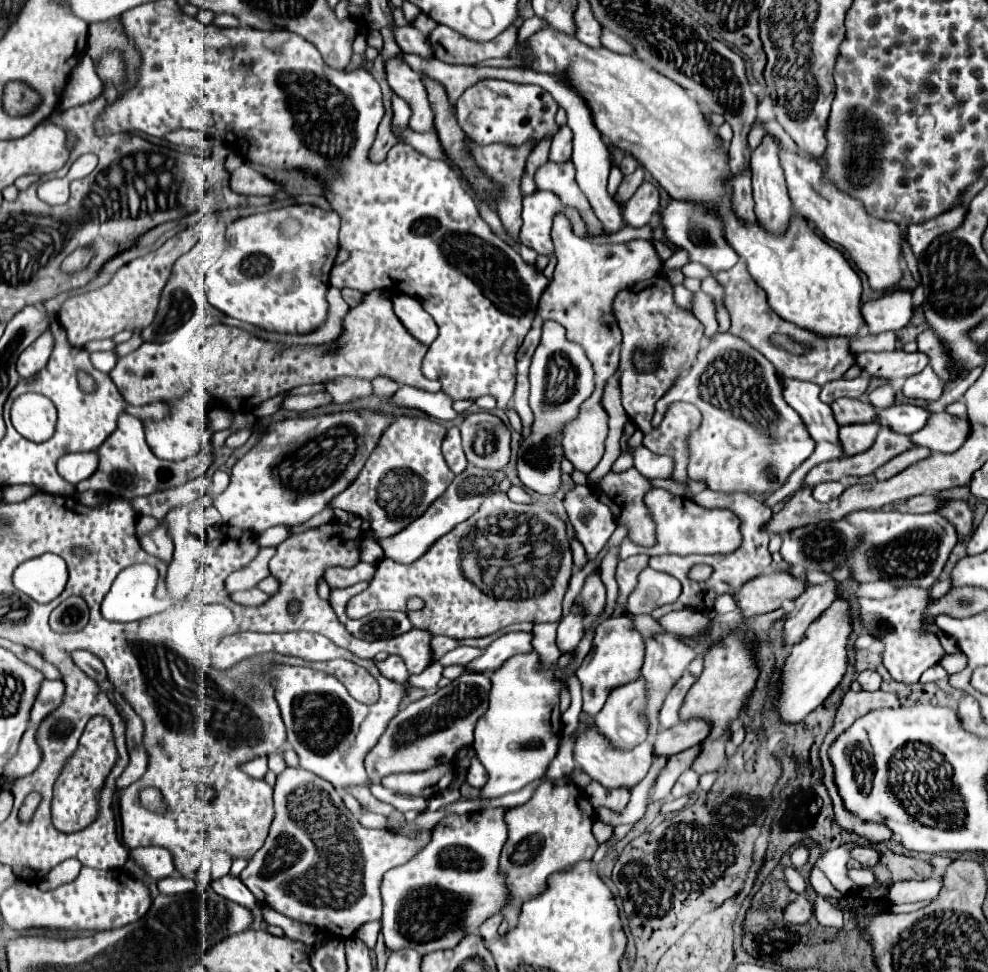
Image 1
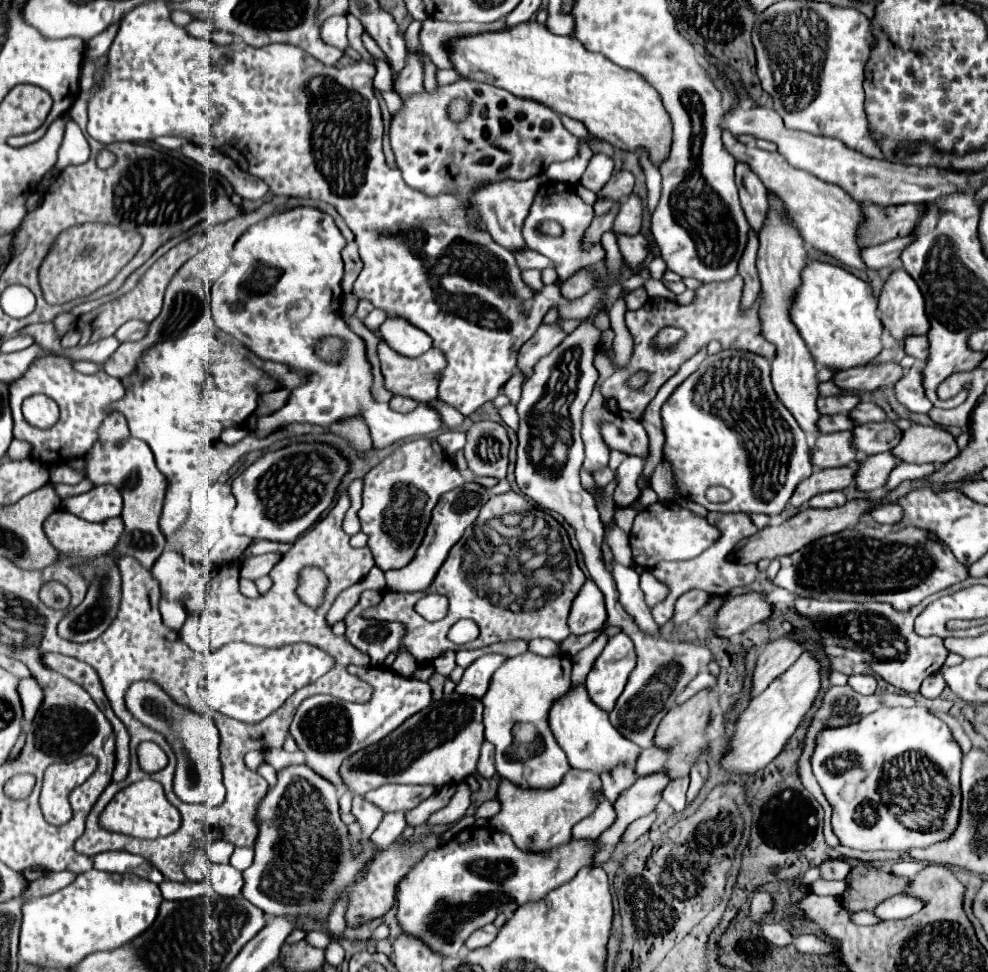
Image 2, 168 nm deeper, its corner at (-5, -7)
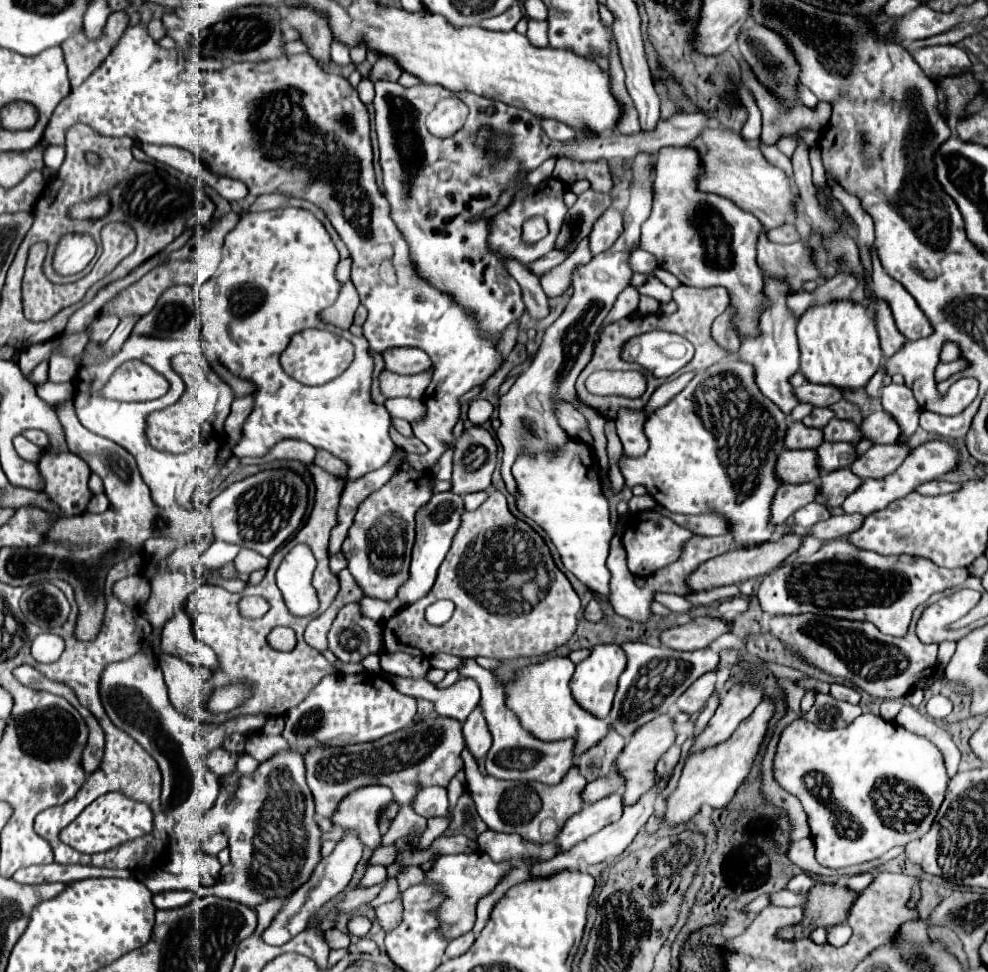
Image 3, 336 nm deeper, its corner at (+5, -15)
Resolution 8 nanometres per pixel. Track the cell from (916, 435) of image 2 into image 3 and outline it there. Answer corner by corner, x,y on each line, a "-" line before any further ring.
876,444
852,464
852,472
860,478
888,476
896,472
898,464
902,464
910,452
912,448
908,444

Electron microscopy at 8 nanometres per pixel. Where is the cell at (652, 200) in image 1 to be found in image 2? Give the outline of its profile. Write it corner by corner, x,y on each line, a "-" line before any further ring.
630,194
622,204
614,218
612,232
614,234
638,234
642,228
642,204
636,194

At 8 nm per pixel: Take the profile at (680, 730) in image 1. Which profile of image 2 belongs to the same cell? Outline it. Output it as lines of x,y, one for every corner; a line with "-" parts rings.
646,748
646,750
642,750
640,756
636,758
634,772
636,772
638,776
654,774
654,772
658,772
658,770
664,766
666,758
668,758
666,750
662,750
662,748

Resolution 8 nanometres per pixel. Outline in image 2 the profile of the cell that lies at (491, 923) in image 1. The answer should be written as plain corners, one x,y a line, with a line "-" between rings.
486,924
484,928
476,930
476,932
464,942
464,946
466,946
468,950
476,950
476,948
488,946
488,944
496,938
496,932
498,932
498,928
496,928
494,924

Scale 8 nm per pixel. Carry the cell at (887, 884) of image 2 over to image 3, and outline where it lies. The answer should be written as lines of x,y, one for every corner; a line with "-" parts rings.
816,882
816,886
808,892
808,902
804,904
804,920
792,928
782,930
782,936
804,938
810,936
818,926
826,928
844,922
856,898
858,892
850,890
848,886

